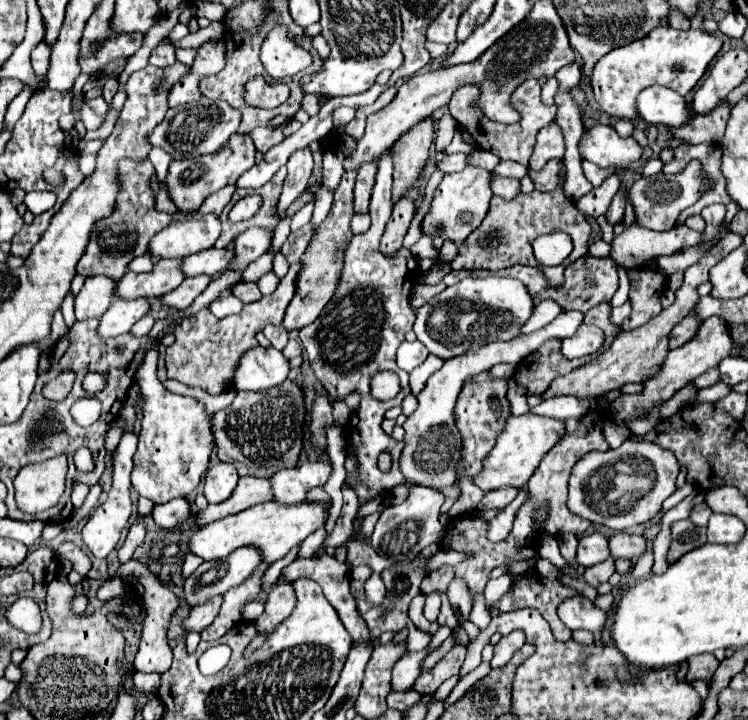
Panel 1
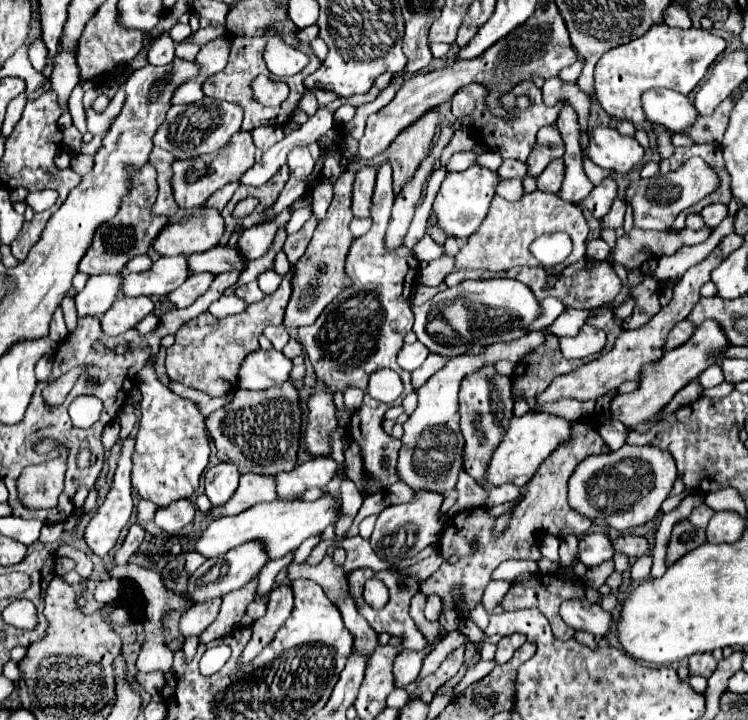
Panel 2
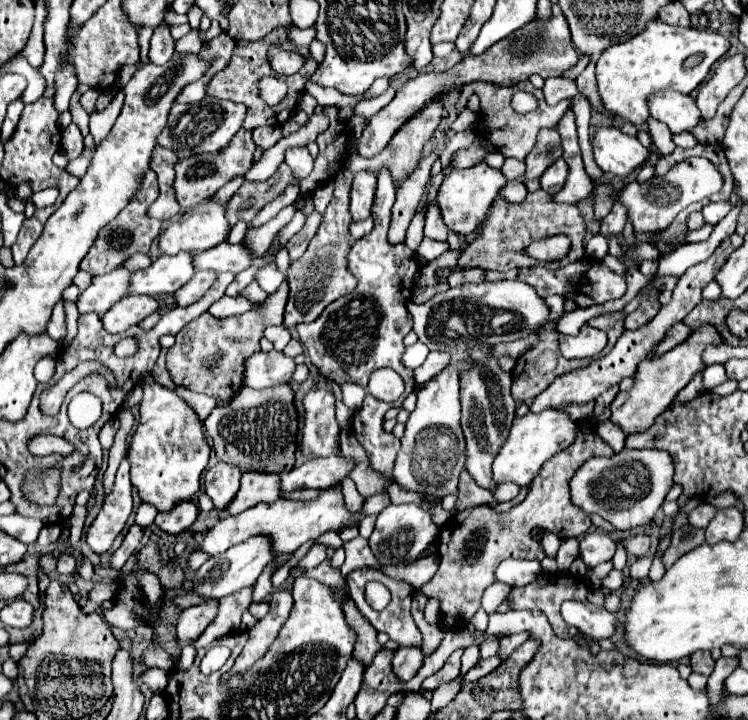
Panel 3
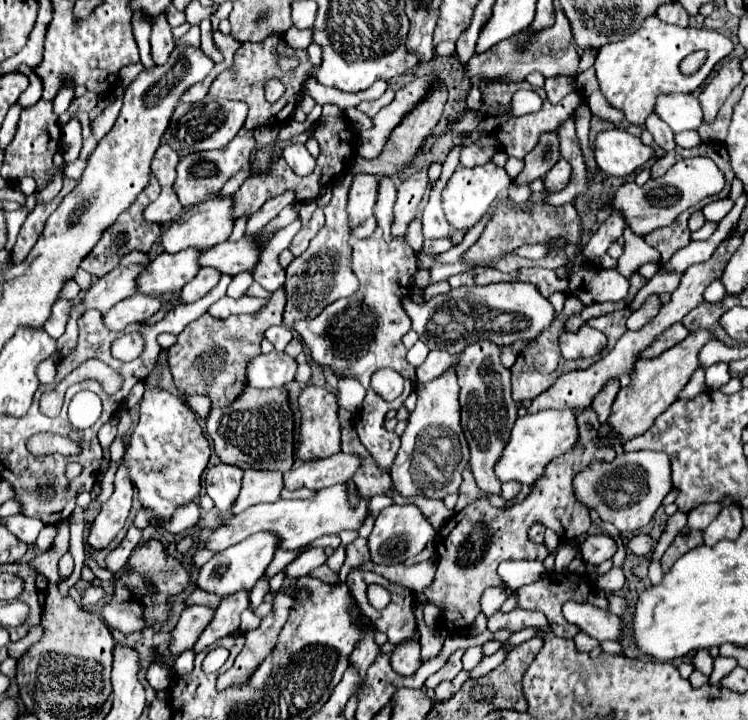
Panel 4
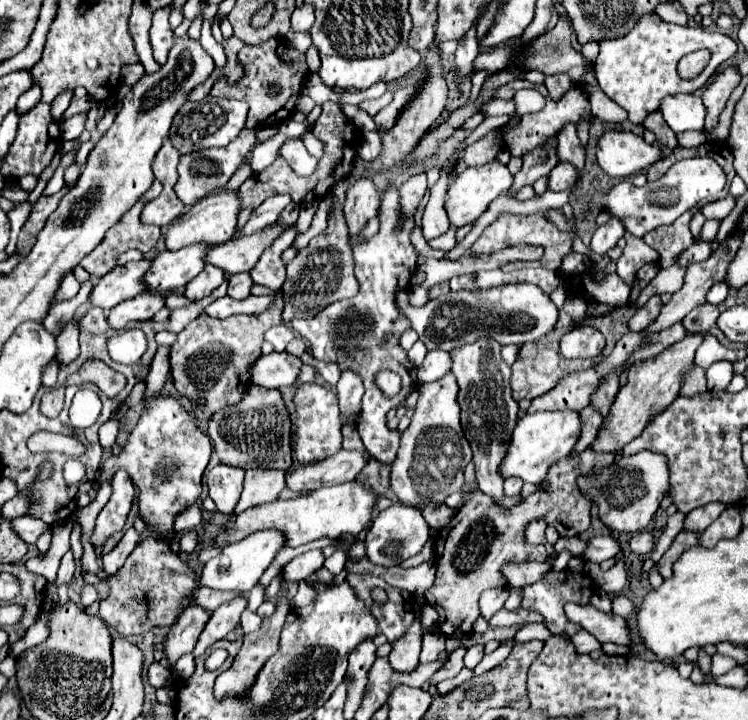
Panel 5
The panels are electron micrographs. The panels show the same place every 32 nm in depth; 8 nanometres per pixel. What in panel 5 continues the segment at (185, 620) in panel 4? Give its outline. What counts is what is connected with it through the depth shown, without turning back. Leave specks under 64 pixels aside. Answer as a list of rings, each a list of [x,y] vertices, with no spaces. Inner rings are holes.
[[[188,606],[180,614],[178,622],[172,626],[168,640],[166,640],[166,658],[168,658],[170,666],[174,666],[174,662],[182,654],[194,650],[194,644],[198,642],[198,636],[202,634],[210,616],[212,616],[212,612],[202,606]]]

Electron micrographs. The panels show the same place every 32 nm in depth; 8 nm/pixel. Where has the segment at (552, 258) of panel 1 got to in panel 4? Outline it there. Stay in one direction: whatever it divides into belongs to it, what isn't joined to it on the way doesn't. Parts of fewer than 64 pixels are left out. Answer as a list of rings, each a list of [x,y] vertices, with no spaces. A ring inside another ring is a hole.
[[[532,244],[532,246],[524,246],[524,248],[518,248],[516,250],[518,256],[524,256],[524,258],[530,258],[530,260],[540,260],[548,254],[548,246],[546,244]]]

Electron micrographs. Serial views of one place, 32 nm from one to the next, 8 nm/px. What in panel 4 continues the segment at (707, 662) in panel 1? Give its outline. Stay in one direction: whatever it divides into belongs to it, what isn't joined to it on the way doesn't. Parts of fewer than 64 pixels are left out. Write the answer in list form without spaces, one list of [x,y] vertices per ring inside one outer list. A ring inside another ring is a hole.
[[[696,652],[696,656],[692,658],[692,666],[694,666],[694,670],[700,670],[702,674],[710,676],[714,660],[712,660],[712,656],[708,652]]]

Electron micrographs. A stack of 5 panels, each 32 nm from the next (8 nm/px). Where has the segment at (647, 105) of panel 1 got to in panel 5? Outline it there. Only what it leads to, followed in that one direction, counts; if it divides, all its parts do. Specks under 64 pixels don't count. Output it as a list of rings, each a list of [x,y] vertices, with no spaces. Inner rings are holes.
[[[674,94],[662,98],[658,112],[664,122],[678,134],[684,130],[702,130],[704,128],[704,104],[696,94]]]

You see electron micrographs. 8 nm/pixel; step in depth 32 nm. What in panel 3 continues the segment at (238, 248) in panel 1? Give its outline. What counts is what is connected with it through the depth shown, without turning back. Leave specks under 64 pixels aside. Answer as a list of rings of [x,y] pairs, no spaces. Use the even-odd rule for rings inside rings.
[[[288,206],[276,218],[272,218],[270,222],[266,222],[266,224],[262,224],[258,228],[248,228],[242,244],[250,250],[250,254],[254,258],[260,258],[262,254],[266,254],[266,248],[270,248],[274,236],[292,220],[294,212],[296,212],[296,208]]]

